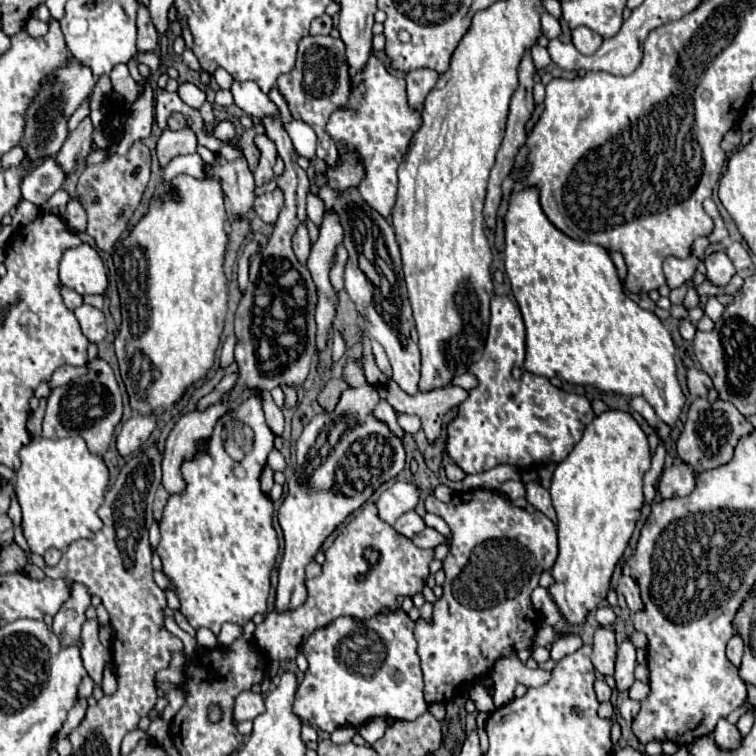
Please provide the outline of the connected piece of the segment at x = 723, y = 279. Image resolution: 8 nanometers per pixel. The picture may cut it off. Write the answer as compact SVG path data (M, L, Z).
M715 252L705 260L705 280L713 286L727 286L729 280L735 274L735 266L731 266L731 260L725 252Z

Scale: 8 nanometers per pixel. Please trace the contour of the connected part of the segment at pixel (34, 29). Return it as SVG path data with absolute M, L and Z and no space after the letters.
M30 18L27 22L27 31L33 38L44 36L48 32L49 25L47 22L40 21L36 18Z

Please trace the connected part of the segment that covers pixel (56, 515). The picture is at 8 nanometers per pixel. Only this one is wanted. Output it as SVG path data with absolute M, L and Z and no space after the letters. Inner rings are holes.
M33 438L19 452L21 468L17 472L17 498L23 510L23 534L27 538L29 550L33 554L45 554L47 548L65 550L73 540L93 538L97 530L101 530L103 522L97 516L97 508L103 504L103 494L109 484L109 470L101 456L91 454L83 438Z

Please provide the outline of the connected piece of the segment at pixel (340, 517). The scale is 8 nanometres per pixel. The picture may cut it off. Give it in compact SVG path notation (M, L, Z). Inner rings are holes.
M371 384L349 388L335 412L315 416L297 440L297 466L293 482L287 482L287 498L279 508L279 524L285 536L285 552L279 564L279 584L275 596L275 612L295 610L307 600L305 568L313 562L327 536L371 494L395 478L405 466L403 442L391 430L373 418L379 394Z

